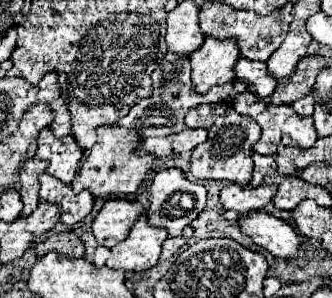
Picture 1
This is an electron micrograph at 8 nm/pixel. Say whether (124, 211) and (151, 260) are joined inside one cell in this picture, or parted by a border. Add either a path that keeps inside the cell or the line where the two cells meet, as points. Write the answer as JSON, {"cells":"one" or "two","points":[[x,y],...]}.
{"cells":"two","points":[[111,249],[115,244],[127,238],[131,231],[131,226],[145,212]]}

